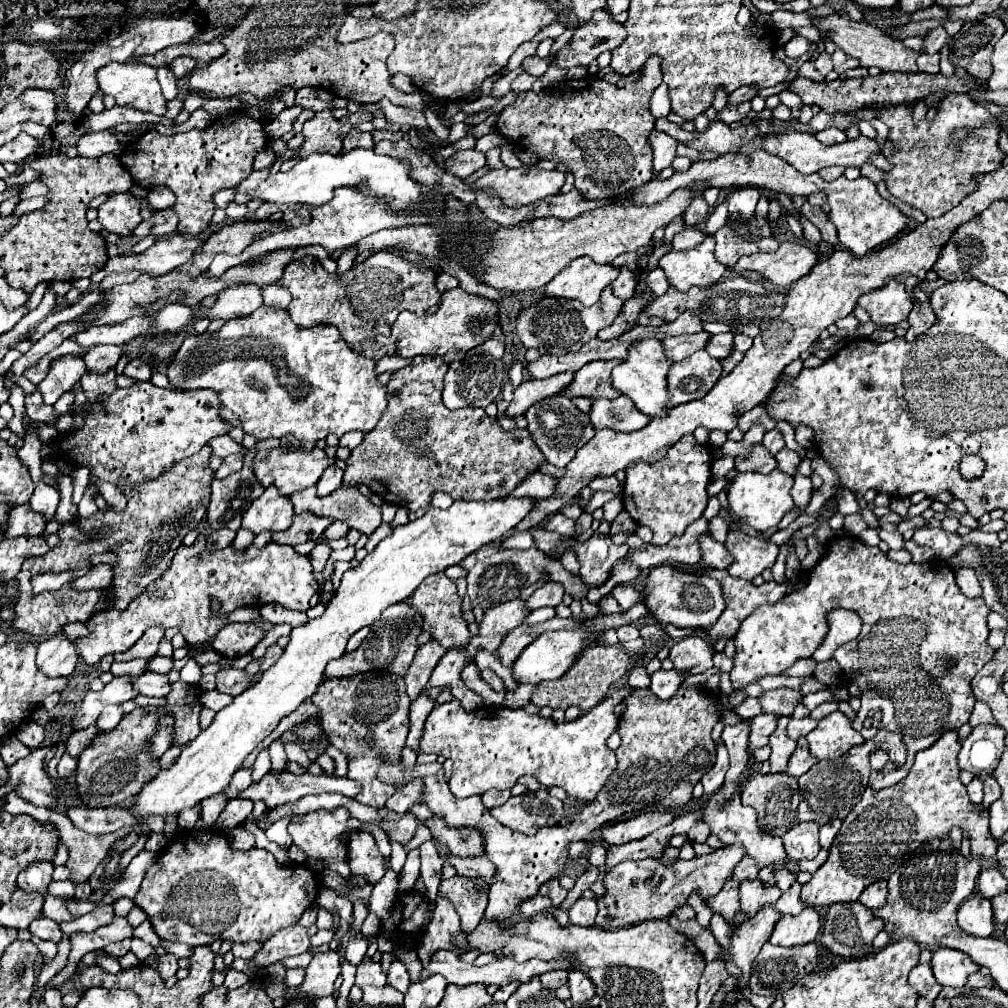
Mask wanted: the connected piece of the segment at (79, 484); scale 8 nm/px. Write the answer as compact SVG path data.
M78 467L75 469L75 479L72 482L73 485L73 502L78 505L81 501L83 494L90 484L90 468L89 467Z

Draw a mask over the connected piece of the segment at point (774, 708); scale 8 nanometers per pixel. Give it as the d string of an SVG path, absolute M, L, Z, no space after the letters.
M781 688L781 690L765 692L759 698L759 702L763 706L763 712L775 712L775 714L781 714L781 716L791 716L795 706L803 702L803 694L795 692L795 690Z

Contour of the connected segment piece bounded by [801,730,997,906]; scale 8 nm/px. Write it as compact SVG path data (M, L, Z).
M949 730L929 750L917 754L911 772L901 782L883 790L867 786L857 806L843 820L841 834L833 840L827 862L803 884L803 906L831 906L859 900L863 888L887 880L903 862L905 854L913 854L927 838L947 834L953 826L961 826L961 830L969 834L971 854L975 858L995 858L997 842L987 830L989 816L975 810L977 806L967 800L965 786L959 782L959 750L957 730Z

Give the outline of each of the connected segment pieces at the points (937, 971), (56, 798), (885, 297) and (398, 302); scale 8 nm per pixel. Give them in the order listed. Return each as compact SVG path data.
M935 948L931 958L931 970L941 986L957 988L957 986L965 986L967 976L977 972L979 966L959 950Z
M45 746L41 750L33 750L27 758L9 766L9 784L21 782L15 792L27 802L35 806L55 804L57 812L67 814L69 806L65 804L65 798L57 792L57 788L53 786L53 780L41 768L41 758L45 758L51 748L52 746Z
M889 280L885 286L863 294L857 304L871 314L875 324L889 326L907 320L913 308L913 298L909 298L905 286L899 280Z
M377 252L369 256L363 264L355 264L343 276L325 272L323 266L309 256L301 264L291 262L283 270L283 276L277 284L287 286L293 296L287 312L297 326L311 328L317 324L331 324L341 332L343 340L353 350L373 360L397 355L395 344L380 346L377 344L377 336L391 334L391 327L399 312L409 310L421 316L427 312L427 308L441 302L441 292L435 288L433 278L429 278L425 270L417 270L415 266L401 262L399 256L389 252Z

